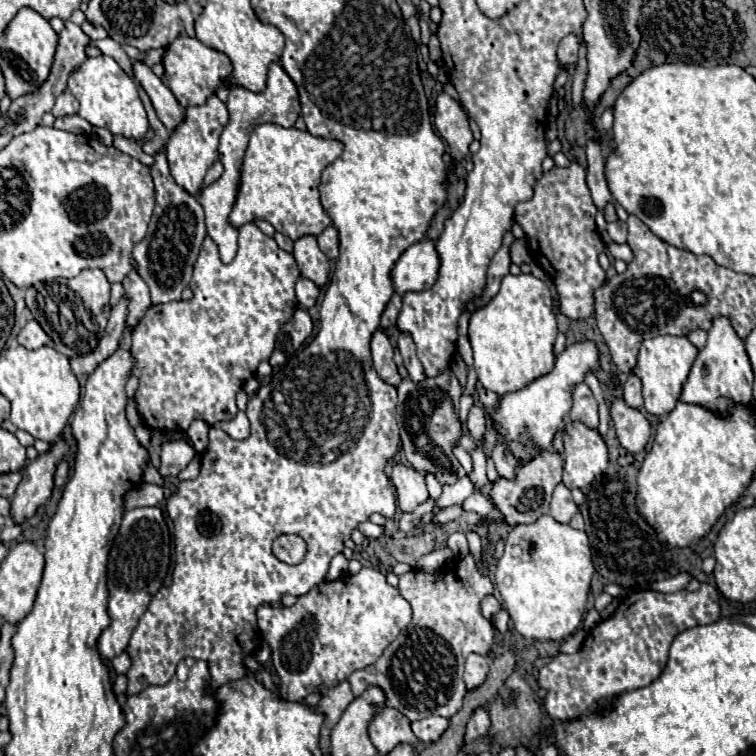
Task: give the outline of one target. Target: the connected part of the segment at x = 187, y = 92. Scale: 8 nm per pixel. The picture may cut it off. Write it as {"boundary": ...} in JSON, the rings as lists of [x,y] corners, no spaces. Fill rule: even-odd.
{"boundary":[[[180,36],[176,38],[164,54],[164,70],[168,78],[168,88],[172,94],[178,98],[178,102],[188,108],[188,106],[202,106],[216,90],[222,86],[232,76],[232,62],[226,54],[204,46],[200,40],[190,38],[190,36]]]}

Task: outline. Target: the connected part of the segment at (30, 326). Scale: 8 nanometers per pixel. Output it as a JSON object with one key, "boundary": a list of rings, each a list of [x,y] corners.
{"boundary":[[[30,320],[18,334],[18,342],[26,348],[26,350],[36,350],[40,346],[50,344],[48,334],[40,328],[40,324],[36,320]]]}

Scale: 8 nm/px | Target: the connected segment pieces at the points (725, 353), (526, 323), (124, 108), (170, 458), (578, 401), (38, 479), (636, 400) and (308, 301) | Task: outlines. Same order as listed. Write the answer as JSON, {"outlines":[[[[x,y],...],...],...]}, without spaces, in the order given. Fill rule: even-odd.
{"outlines":[[[[714,318],[708,330],[708,344],[700,350],[690,376],[680,394],[682,402],[700,404],[716,412],[728,412],[732,404],[748,406],[752,400],[752,366],[744,348],[744,340],[732,330],[728,318]]],[[[508,274],[502,280],[500,292],[470,318],[468,338],[474,350],[478,382],[500,396],[522,390],[554,368],[556,358],[552,348],[556,334],[558,328],[548,286],[532,274]]],[[[110,56],[88,58],[78,72],[72,72],[68,80],[68,92],[74,94],[80,102],[78,114],[92,126],[108,128],[112,134],[120,134],[132,140],[142,140],[146,136],[150,126],[136,84]]],[[[174,440],[174,442],[166,442],[162,444],[162,466],[160,466],[160,476],[168,478],[168,476],[176,476],[180,470],[184,470],[188,466],[188,462],[196,456],[194,448],[184,442],[184,440]]],[[[584,382],[574,388],[574,404],[568,418],[584,422],[590,428],[598,428],[598,402]]],[[[64,438],[56,440],[46,454],[38,454],[26,470],[24,478],[12,498],[12,520],[22,522],[24,518],[32,516],[38,506],[46,504],[54,488],[54,472],[58,462],[66,456],[68,442]]],[[[636,374],[628,376],[628,382],[624,386],[624,402],[632,408],[642,408],[644,406],[642,386],[640,386],[640,378],[636,378]]],[[[300,278],[296,282],[296,298],[298,298],[300,308],[304,308],[304,310],[312,308],[316,304],[316,300],[318,300],[318,294],[320,294],[320,288],[312,280]]]]}

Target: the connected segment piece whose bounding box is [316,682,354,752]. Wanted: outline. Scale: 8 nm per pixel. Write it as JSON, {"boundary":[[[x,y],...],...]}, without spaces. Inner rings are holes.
{"boundary":[[[340,682],[336,688],[324,688],[322,694],[324,698],[316,706],[316,710],[326,716],[322,724],[322,734],[320,734],[320,748],[328,752],[328,734],[332,732],[332,726],[336,726],[336,722],[340,720],[340,714],[344,714],[346,706],[354,700],[354,694],[348,682]]]}

